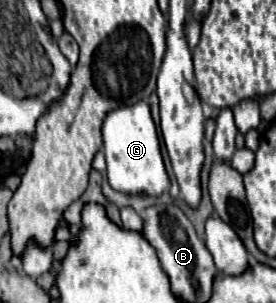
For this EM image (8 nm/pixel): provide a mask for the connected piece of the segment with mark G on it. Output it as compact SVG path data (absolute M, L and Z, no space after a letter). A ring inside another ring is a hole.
M135 102L111 110L103 122L103 153L106 160L106 176L109 184L125 194L145 192L147 196L159 196L169 190L169 176L163 166L157 130L147 102Z

